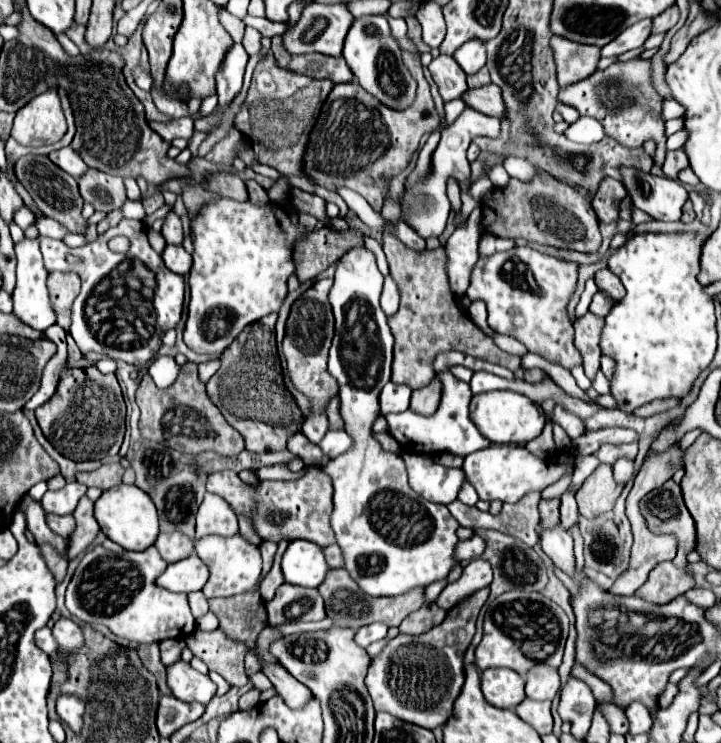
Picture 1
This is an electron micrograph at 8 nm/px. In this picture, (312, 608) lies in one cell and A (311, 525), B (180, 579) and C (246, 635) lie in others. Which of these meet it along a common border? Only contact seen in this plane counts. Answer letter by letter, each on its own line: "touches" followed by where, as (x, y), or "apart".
A: apart
B: apart
C: touches (266, 613)

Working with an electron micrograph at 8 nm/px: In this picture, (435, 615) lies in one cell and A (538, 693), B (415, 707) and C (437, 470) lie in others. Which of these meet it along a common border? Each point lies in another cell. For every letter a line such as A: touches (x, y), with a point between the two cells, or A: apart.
A: apart
B: touches (427, 631)
C: apart

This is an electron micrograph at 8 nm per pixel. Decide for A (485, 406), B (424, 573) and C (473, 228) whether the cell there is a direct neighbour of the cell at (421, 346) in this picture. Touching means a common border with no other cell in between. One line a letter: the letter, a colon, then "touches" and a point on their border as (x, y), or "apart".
A: apart
B: touches (392, 346)
C: touches (446, 274)

